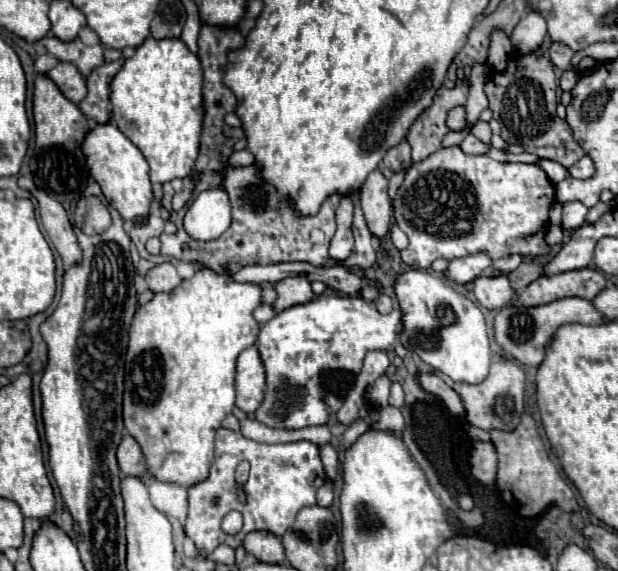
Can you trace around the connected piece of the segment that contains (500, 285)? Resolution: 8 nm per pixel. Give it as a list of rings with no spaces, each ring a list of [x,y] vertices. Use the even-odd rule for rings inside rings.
[[[505,275],[501,277],[477,277],[473,289],[477,301],[485,309],[501,309],[507,301],[511,301],[513,293]]]

